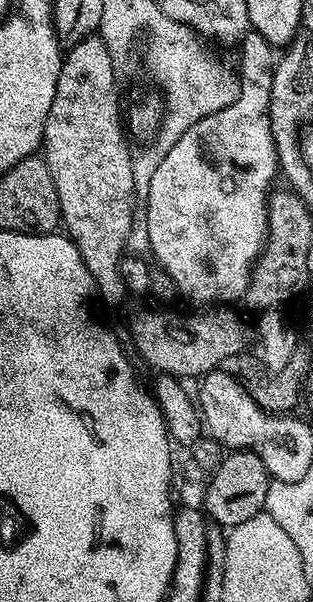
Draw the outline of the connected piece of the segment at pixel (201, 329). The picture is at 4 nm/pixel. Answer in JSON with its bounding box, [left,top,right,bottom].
[131,312,248,378]

